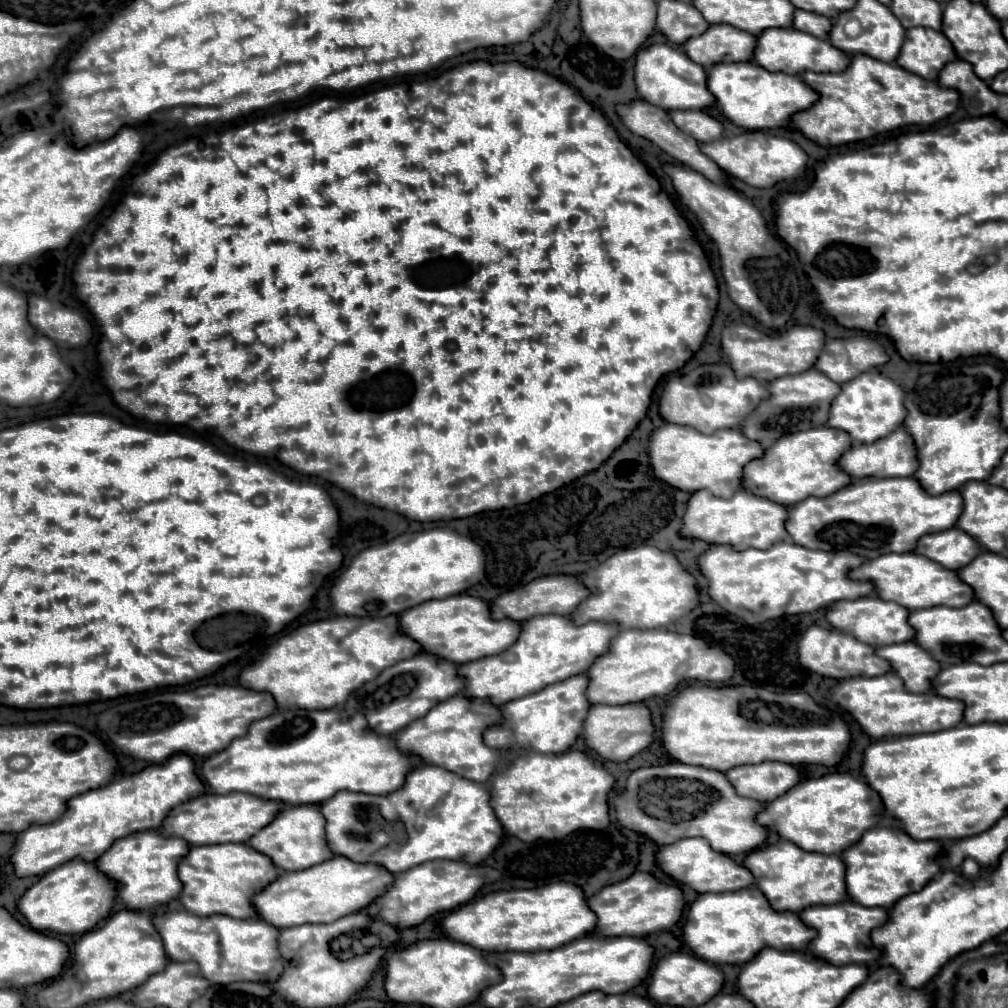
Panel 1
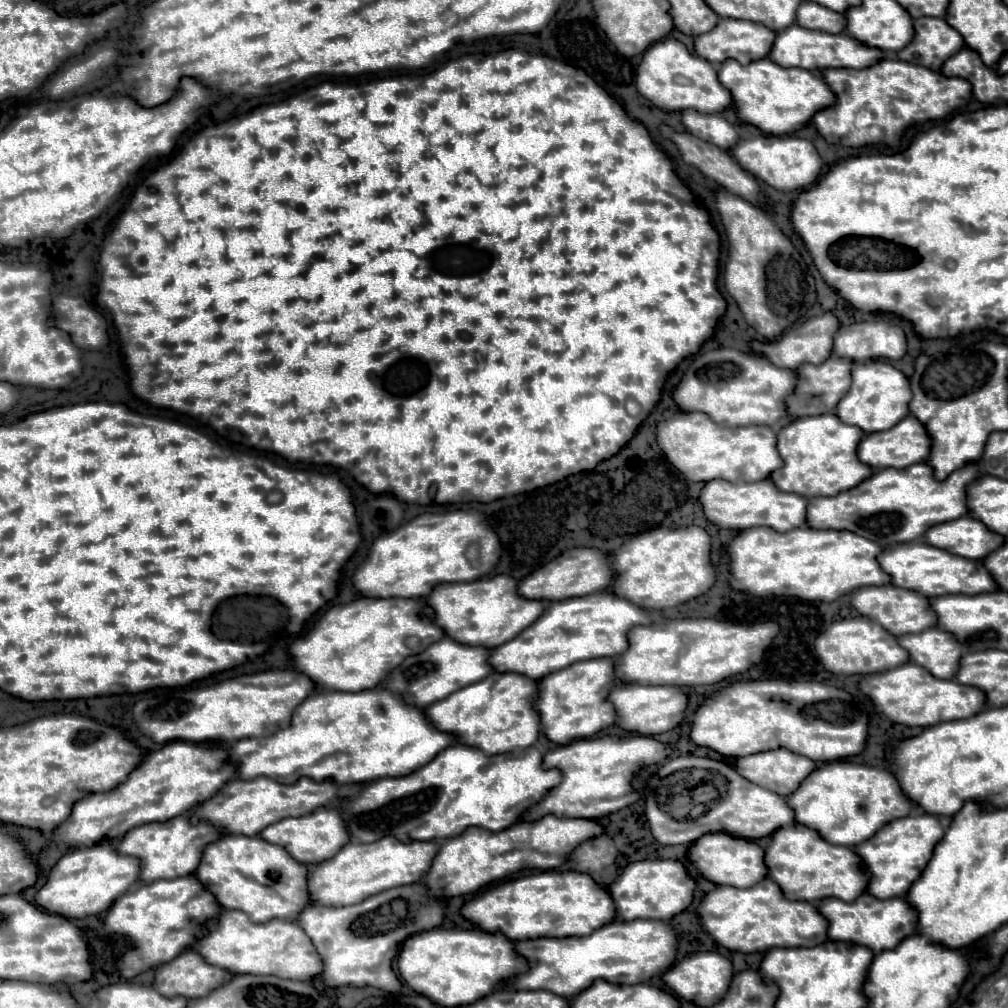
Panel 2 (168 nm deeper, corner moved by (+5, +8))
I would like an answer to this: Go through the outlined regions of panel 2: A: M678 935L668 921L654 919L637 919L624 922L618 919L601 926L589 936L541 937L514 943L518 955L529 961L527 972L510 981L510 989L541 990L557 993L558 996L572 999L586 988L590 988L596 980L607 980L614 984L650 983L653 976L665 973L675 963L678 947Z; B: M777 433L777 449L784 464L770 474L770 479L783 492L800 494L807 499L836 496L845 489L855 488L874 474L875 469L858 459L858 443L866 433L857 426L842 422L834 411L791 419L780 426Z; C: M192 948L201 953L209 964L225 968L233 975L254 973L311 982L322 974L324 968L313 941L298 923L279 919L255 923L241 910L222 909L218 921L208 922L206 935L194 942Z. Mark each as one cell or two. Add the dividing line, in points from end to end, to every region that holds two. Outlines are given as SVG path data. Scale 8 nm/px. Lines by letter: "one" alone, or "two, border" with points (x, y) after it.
A: one
B: one
C: one

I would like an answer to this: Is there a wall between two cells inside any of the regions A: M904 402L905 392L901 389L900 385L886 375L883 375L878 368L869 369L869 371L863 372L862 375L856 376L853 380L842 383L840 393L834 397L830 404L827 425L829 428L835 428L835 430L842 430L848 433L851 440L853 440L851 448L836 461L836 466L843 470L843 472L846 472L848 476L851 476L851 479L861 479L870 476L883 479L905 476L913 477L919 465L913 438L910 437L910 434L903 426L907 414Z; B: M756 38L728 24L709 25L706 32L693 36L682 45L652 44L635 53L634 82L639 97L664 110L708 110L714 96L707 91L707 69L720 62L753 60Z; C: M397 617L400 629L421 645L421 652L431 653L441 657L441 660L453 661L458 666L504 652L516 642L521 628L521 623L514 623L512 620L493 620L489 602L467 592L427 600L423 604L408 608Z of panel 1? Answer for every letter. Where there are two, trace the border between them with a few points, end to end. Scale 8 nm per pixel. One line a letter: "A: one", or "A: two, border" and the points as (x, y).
A: two, border (902, 425), (895, 427), (886, 435), (873, 441), (853, 443)
B: two, border (680, 46), (692, 60), (706, 69)
C: one

